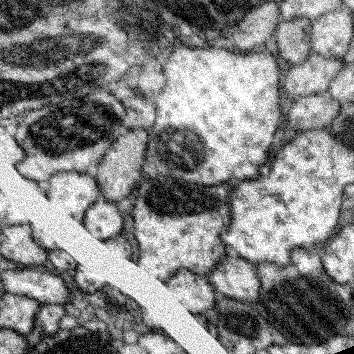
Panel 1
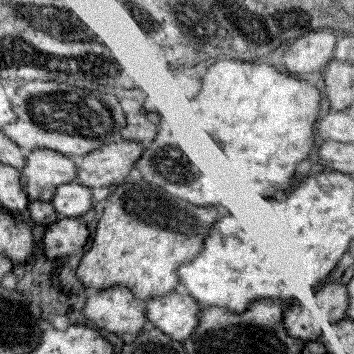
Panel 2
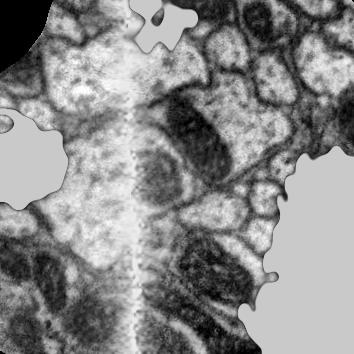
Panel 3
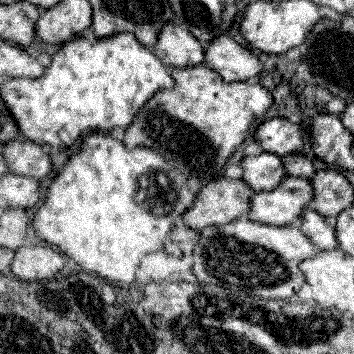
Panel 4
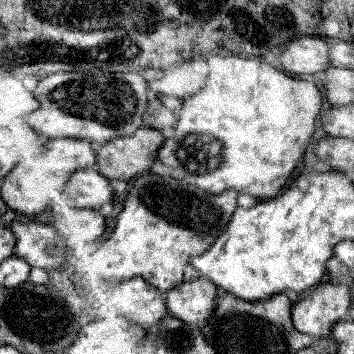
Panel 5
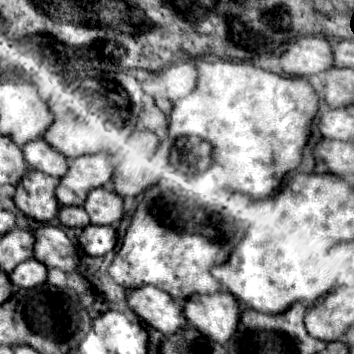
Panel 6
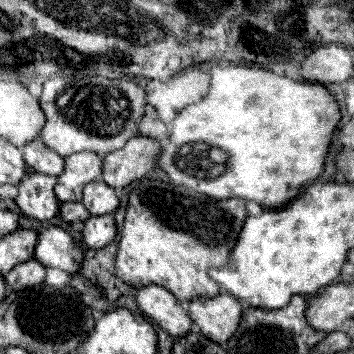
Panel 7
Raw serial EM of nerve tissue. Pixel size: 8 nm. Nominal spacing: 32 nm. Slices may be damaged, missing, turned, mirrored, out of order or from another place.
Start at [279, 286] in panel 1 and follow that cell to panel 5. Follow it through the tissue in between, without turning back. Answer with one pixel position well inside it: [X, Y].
[252, 337]

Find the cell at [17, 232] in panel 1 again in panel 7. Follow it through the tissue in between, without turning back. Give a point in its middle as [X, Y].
[38, 200]

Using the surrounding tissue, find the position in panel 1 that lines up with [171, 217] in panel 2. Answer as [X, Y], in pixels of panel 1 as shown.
[198, 201]

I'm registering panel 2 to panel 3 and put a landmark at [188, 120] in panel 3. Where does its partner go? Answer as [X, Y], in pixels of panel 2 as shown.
[183, 223]

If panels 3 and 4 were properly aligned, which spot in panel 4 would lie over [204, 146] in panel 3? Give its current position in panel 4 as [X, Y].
[190, 145]

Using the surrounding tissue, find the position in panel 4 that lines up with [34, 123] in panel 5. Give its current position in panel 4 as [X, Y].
[303, 242]

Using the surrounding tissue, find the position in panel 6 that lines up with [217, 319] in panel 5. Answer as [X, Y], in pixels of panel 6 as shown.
[235, 333]

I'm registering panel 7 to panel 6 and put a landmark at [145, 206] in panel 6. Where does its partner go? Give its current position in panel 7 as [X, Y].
[133, 196]

